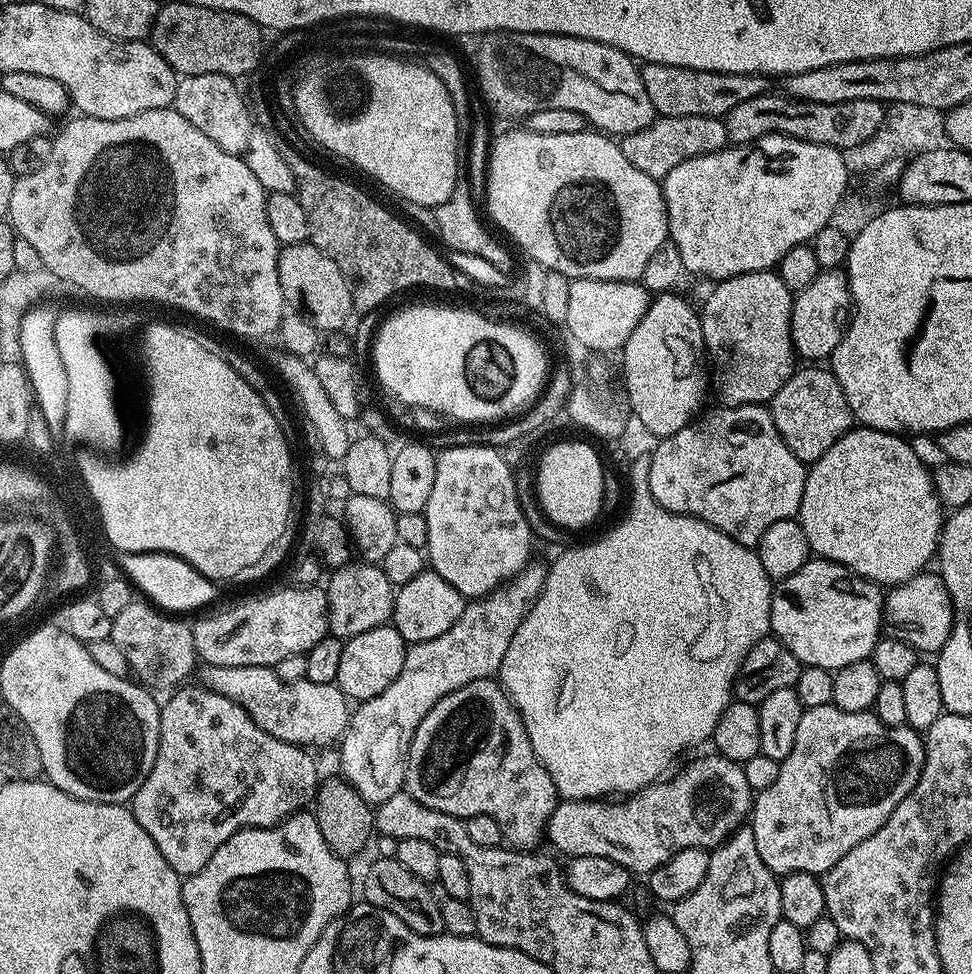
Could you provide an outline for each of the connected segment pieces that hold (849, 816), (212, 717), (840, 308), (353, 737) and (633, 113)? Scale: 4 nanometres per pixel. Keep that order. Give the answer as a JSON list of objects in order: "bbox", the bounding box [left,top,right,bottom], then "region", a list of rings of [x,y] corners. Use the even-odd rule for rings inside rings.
[{"bbox":[750,703,924,878],"region":[[[832,703],[826,706],[806,708],[798,722],[798,735],[794,738],[794,750],[790,750],[788,757],[780,761],[778,782],[774,782],[774,786],[769,786],[767,790],[755,793],[752,801],[750,827],[754,834],[754,846],[758,846],[758,855],[762,857],[762,862],[766,862],[768,869],[777,878],[783,878],[795,872],[808,872],[815,877],[829,872],[835,864],[842,862],[842,858],[846,858],[846,854],[850,854],[850,850],[854,850],[854,846],[858,846],[858,842],[870,838],[870,834],[874,834],[874,830],[881,828],[886,822],[886,818],[890,818],[890,814],[894,814],[898,802],[902,802],[902,798],[906,798],[906,794],[910,794],[910,790],[914,790],[914,786],[922,774],[923,765],[924,737],[913,728],[886,726],[871,710],[847,712],[846,710],[838,710]]]},{"bbox":[130,686,322,878],"region":[[[203,686],[188,687],[177,687],[169,695],[173,696],[168,701],[163,701],[160,709],[160,741],[158,742],[156,761],[146,782],[142,782],[142,786],[130,801],[134,818],[138,818],[138,826],[142,826],[142,830],[146,830],[146,834],[150,834],[150,838],[154,838],[154,846],[158,846],[158,850],[162,850],[162,858],[166,858],[166,862],[170,862],[170,866],[181,878],[192,876],[198,870],[202,870],[202,866],[206,866],[206,862],[210,862],[210,858],[214,858],[214,850],[218,850],[218,846],[225,844],[231,836],[238,834],[242,829],[272,828],[283,822],[287,816],[307,809],[315,801],[316,789],[322,780],[322,776],[316,773],[316,764],[312,761],[311,754],[313,755],[313,753],[311,751],[305,750],[299,744],[287,744],[266,734],[266,730],[262,730],[262,726],[253,722],[250,714],[246,714],[246,710],[242,710],[242,706],[238,706],[238,702],[232,702],[230,698]]]},{"bbox":[790,268,853,362],"region":[[[840,268],[821,270],[818,278],[814,278],[806,290],[795,293],[792,301],[790,334],[797,357],[804,362],[827,361],[842,342],[853,311],[847,271]]]},{"bbox":[339,562,546,806],"region":[[[529,562],[516,577],[506,584],[493,590],[488,596],[481,596],[465,603],[462,610],[462,618],[446,630],[438,638],[430,638],[430,642],[418,642],[409,647],[406,654],[406,662],[402,662],[402,670],[382,694],[374,694],[374,698],[361,700],[355,705],[350,716],[350,731],[339,741],[340,768],[343,779],[347,780],[354,790],[367,804],[379,806],[386,802],[394,794],[398,794],[405,787],[408,778],[408,755],[414,734],[426,718],[426,714],[446,694],[458,690],[475,680],[486,680],[495,677],[502,666],[502,658],[506,658],[506,649],[510,647],[510,638],[518,630],[518,626],[524,621],[524,615],[532,608],[532,604],[540,597],[544,588],[546,575],[545,565],[537,562]]]},{"bbox":[476,32,656,138],"region":[[[489,32],[479,37],[480,49],[476,52],[476,76],[480,79],[478,91],[484,97],[484,103],[493,113],[500,116],[521,116],[527,118],[538,110],[574,110],[580,112],[582,118],[595,131],[603,132],[613,138],[623,138],[650,126],[656,119],[654,102],[650,102],[650,94],[646,94],[646,86],[642,86],[641,65],[626,55],[622,50],[606,46],[602,42],[590,42],[586,38],[574,38],[573,36],[559,36],[558,34],[526,34],[525,32]]]}]

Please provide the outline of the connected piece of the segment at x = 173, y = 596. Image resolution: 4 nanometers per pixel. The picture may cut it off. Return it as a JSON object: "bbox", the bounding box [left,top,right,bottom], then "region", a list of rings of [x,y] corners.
{"bbox":[117,552,220,614],"region":[[[126,552],[121,553],[117,559],[123,570],[121,573],[129,583],[163,611],[184,614],[180,612],[190,612],[208,605],[220,592],[213,580],[206,578],[200,571],[194,570],[179,556],[170,555],[167,552]]]}

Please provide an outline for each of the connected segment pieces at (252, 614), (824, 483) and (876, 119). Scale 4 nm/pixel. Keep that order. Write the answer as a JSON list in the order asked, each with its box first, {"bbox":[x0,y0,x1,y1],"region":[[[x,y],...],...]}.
[{"bbox":[192,587,328,668],"region":[[[323,587],[276,588],[265,596],[240,600],[233,608],[212,612],[192,624],[196,655],[214,666],[271,668],[290,654],[307,654],[328,631],[328,594]]]},{"bbox":[799,426,946,586],"region":[[[863,426],[853,427],[808,468],[799,521],[809,549],[819,559],[833,560],[872,584],[895,586],[914,578],[933,563],[944,528],[946,509],[936,493],[933,473],[903,435]]]},{"bbox":[723,94,886,150],"region":[[[765,94],[758,98],[750,98],[750,102],[741,102],[723,117],[726,134],[732,144],[748,144],[751,140],[777,132],[783,136],[793,136],[822,146],[853,150],[882,127],[886,115],[885,105],[879,104],[877,100],[827,104],[826,102],[796,100],[787,94],[772,95]]]}]

